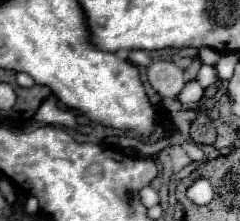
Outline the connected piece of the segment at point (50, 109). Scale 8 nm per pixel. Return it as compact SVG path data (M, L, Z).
M51 97L47 99L39 111L35 113L35 119L41 123L51 123L51 125L65 125L65 127L77 127L75 115L71 111L63 111L57 107L57 99Z

